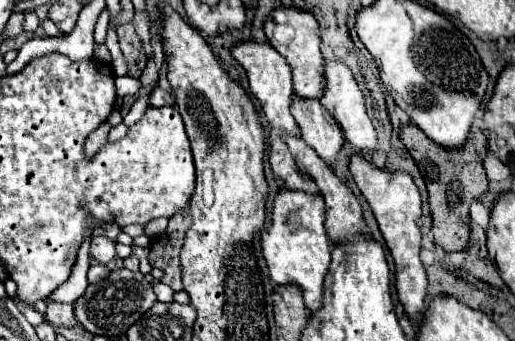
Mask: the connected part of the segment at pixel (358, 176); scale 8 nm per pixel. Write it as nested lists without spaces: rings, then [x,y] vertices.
[[[351,155],[349,157],[349,171],[367,199],[379,229],[385,237],[385,243],[393,255],[395,261],[395,287],[399,293],[399,301],[403,303],[409,317],[417,317],[423,313],[425,307],[425,295],[427,295],[427,275],[425,267],[419,259],[421,249],[421,229],[417,227],[417,217],[421,215],[421,197],[419,189],[413,183],[411,175],[405,171],[387,171],[371,165],[363,155]]]

